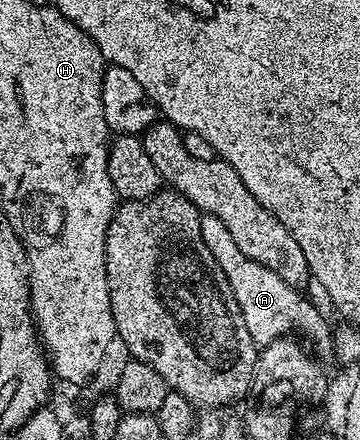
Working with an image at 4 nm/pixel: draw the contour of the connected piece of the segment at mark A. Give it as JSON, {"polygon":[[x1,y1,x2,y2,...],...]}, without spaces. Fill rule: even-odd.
{"polygon":[[240,250,237,253,216,253,212,258,238,310,239,320,256,328,252,333,254,340,259,343,279,341,291,334,288,332,296,331,320,352,327,354,331,350,332,329,328,327,319,307,311,305,301,290,290,288,282,279,278,279,278,275,274,275,274,271,262,267,262,263,254,263,254,259,246,259]]}

